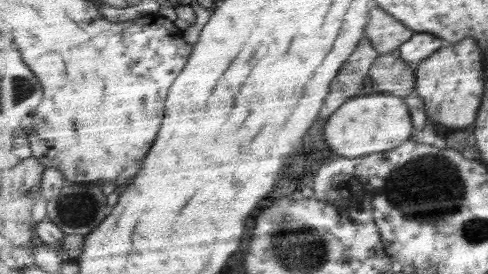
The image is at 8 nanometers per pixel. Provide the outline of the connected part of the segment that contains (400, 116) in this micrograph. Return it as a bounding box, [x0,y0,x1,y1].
[324,92,415,158]

